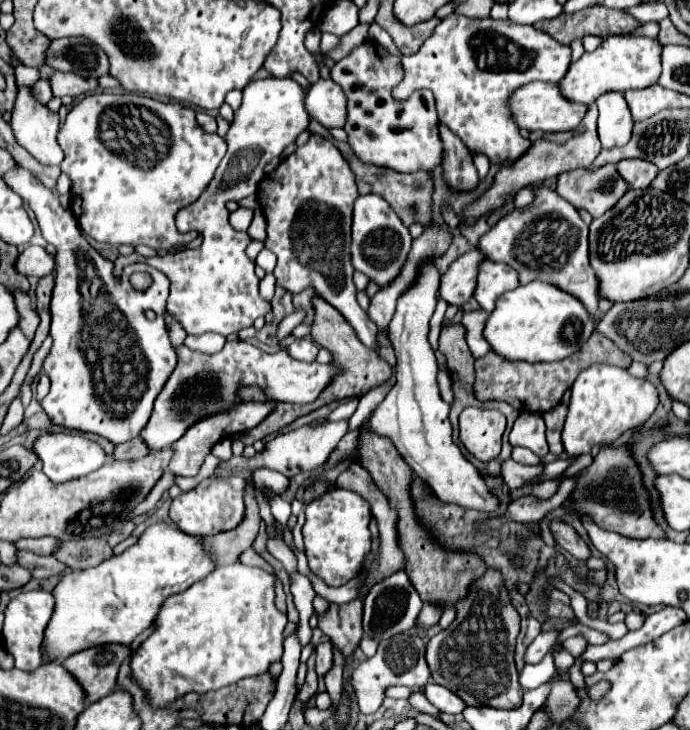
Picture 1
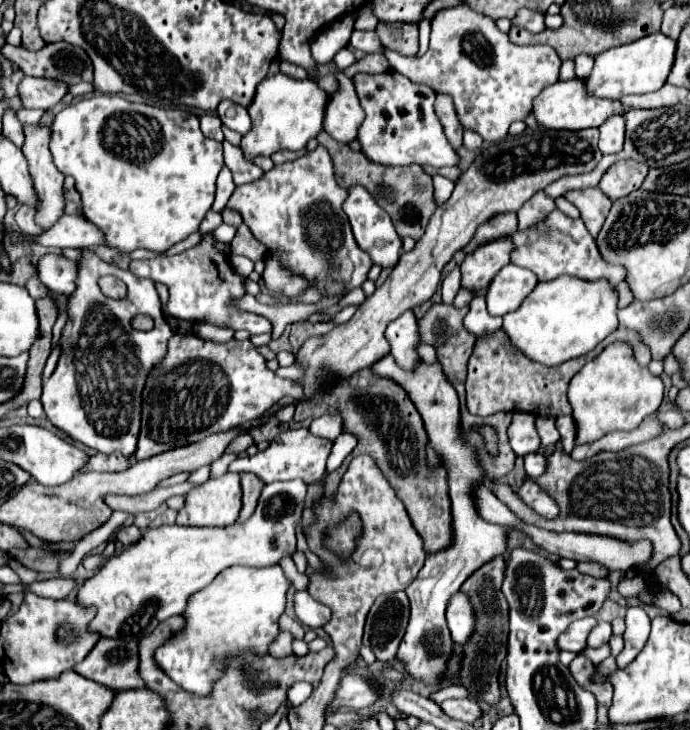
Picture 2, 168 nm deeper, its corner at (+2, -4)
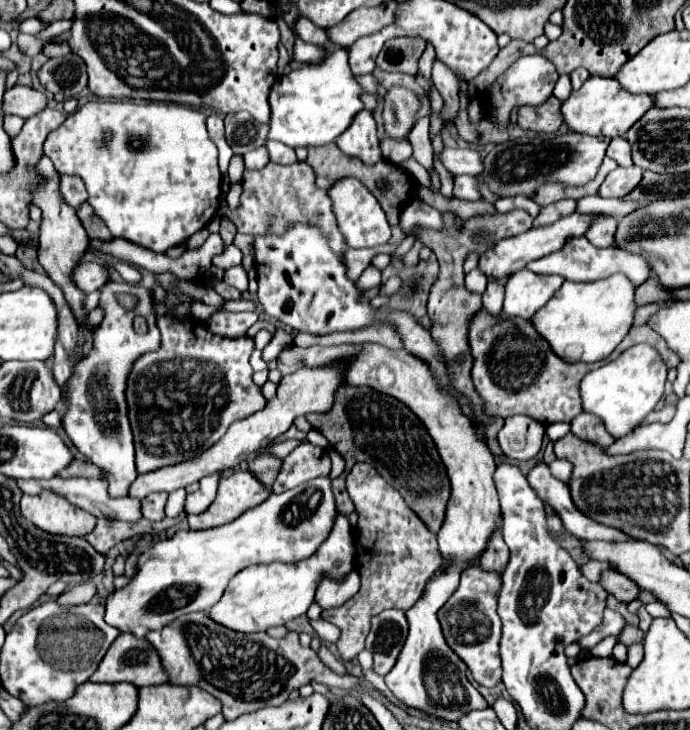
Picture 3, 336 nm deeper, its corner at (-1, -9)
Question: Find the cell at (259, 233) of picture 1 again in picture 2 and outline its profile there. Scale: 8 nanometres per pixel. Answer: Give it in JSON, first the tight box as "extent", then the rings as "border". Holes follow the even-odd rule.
{"extent":[230,224,266,262],"border":[[[244,224],[238,226],[236,236],[234,236],[234,240],[230,242],[230,246],[232,246],[232,254],[242,254],[242,256],[250,258],[252,262],[262,260],[264,254],[266,254],[266,246],[264,246],[260,240],[256,240],[256,238],[248,232],[248,228],[246,228]]]}

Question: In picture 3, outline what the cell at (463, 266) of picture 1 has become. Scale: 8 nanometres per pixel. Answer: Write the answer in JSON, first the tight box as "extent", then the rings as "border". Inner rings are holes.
{"extent":[479,213,593,279],"border":[[[571,213],[563,219],[559,219],[557,223],[553,225],[545,225],[545,227],[535,227],[535,229],[529,229],[517,237],[509,237],[509,239],[501,239],[493,249],[485,251],[481,257],[479,257],[479,271],[483,271],[489,279],[505,279],[509,275],[513,275],[515,271],[523,269],[529,261],[535,261],[535,259],[541,259],[557,249],[561,249],[561,245],[565,243],[567,237],[573,237],[573,235],[583,235],[591,223],[593,215],[579,215],[579,213]]]}

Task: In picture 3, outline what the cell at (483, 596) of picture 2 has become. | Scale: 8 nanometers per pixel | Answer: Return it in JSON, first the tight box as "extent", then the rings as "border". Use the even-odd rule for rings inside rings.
{"extent":[479,531,509,573],"border":[[[495,531],[493,537],[491,537],[491,541],[489,541],[489,545],[487,545],[487,549],[481,555],[479,569],[501,573],[503,567],[507,565],[507,561],[509,561],[509,547],[505,545],[501,533]]]}

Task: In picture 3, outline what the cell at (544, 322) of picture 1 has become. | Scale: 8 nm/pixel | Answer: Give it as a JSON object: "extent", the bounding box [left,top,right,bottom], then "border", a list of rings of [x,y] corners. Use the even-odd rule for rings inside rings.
{"extent":[531,273,635,361],"border":[[[621,273],[591,283],[565,281],[561,289],[557,289],[557,293],[531,317],[531,321],[533,327],[537,327],[537,333],[545,337],[553,353],[563,361],[601,361],[611,355],[631,329],[635,311],[633,291],[633,283]]]}

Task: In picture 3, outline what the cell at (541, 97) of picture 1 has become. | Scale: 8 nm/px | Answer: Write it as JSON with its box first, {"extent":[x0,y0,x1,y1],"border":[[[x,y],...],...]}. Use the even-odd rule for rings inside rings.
{"extent":[561,77,653,137],"border":[[[589,77],[581,89],[571,91],[571,95],[561,103],[561,113],[563,113],[563,123],[575,133],[623,137],[633,127],[633,123],[651,107],[653,107],[651,95],[627,93],[611,77]],[[601,131],[615,131],[615,133],[601,133]]]}

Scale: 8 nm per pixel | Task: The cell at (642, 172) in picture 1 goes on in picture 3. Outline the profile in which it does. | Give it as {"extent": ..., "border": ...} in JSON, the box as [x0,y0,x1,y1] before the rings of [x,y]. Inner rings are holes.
{"extent":[599,165,643,197],"border":[[[637,165],[617,167],[603,181],[599,195],[601,197],[625,197],[641,183],[641,177],[643,177],[643,169]]]}

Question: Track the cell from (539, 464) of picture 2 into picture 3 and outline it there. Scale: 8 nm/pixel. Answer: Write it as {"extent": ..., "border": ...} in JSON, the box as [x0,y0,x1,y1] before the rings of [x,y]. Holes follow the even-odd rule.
{"extent":[549,459,571,483],"border":[[[555,459],[555,461],[549,463],[549,469],[551,469],[553,477],[561,479],[563,483],[569,481],[569,475],[571,475],[571,463],[569,463],[569,461],[565,461],[565,459]]]}

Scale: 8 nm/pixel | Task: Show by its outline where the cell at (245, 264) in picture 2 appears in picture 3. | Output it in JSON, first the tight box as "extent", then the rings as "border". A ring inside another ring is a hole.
{"extent":[223,265,247,291],"border":[[[239,265],[239,267],[231,267],[231,269],[227,269],[225,271],[225,275],[223,275],[223,281],[227,283],[227,285],[233,285],[233,287],[237,287],[239,291],[247,291],[247,271],[243,269],[243,265]]]}

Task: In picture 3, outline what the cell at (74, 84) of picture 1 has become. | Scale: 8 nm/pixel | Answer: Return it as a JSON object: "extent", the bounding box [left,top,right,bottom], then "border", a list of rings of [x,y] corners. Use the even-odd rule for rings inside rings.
{"extent":[3,85,49,117],"border":[[[15,85],[9,91],[5,91],[3,97],[3,109],[7,115],[19,115],[19,117],[33,117],[33,113],[41,113],[41,109],[47,109],[49,99],[45,93],[41,93],[35,87]]]}

